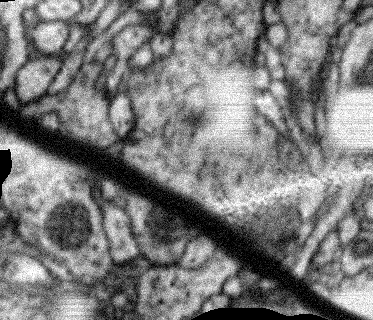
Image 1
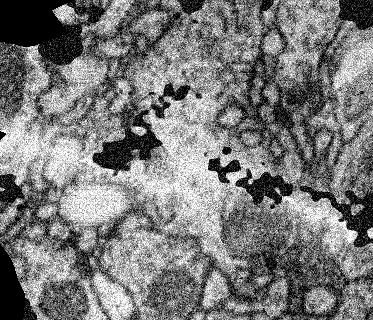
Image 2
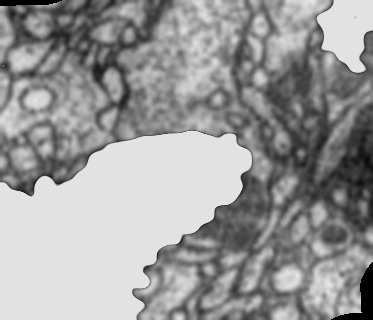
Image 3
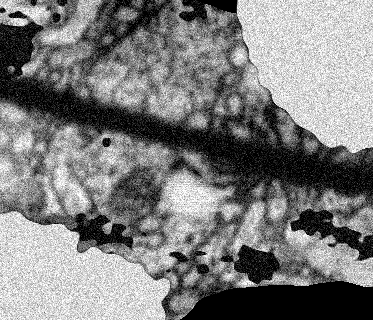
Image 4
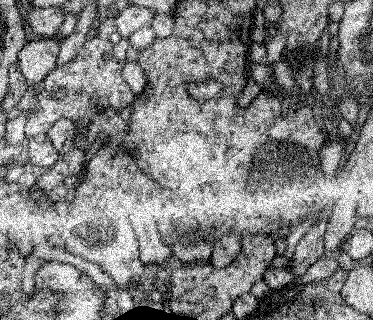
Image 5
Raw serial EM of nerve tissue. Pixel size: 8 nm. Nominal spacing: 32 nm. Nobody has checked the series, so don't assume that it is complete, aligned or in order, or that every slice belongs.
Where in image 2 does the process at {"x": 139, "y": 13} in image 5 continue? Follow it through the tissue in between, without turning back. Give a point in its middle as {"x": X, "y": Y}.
{"x": 123, "y": 45}

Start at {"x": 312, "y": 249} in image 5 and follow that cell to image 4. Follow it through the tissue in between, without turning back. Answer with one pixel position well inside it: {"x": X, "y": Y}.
{"x": 215, "y": 250}

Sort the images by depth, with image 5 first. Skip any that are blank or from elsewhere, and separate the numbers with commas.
5, 1, 3, 2, 4

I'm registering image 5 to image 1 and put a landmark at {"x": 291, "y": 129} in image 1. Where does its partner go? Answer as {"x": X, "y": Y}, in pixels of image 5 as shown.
{"x": 295, "y": 99}

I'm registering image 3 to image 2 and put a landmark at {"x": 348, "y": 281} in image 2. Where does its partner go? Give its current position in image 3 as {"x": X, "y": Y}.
{"x": 319, "y": 259}

